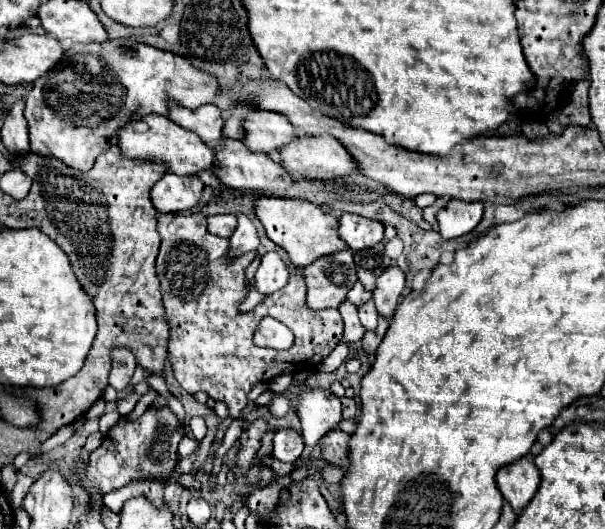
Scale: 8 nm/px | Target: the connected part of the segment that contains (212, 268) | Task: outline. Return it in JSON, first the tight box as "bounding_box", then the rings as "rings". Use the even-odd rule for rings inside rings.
{"bounding_box":[156,214,342,418],"rings":[[[160,214],[158,216],[158,234],[160,234],[160,252],[156,258],[156,274],[160,280],[162,290],[162,302],[164,302],[164,314],[166,322],[170,322],[170,342],[168,342],[168,360],[172,364],[174,378],[180,382],[180,386],[186,392],[198,392],[204,390],[212,400],[224,402],[228,406],[230,418],[238,418],[240,412],[246,408],[248,392],[258,382],[268,384],[272,378],[280,374],[296,374],[302,370],[310,370],[318,366],[340,342],[342,342],[342,316],[338,310],[312,310],[306,304],[306,282],[302,274],[292,274],[288,284],[266,296],[264,302],[260,302],[252,312],[240,314],[238,304],[246,296],[244,288],[244,270],[258,256],[258,252],[244,254],[236,258],[234,262],[226,262],[226,250],[228,240],[212,236],[206,230],[206,216],[202,214]],[[272,316],[280,322],[284,322],[296,336],[296,342],[290,350],[272,350],[272,348],[258,348],[252,342],[252,336],[260,324],[262,318]]]}

